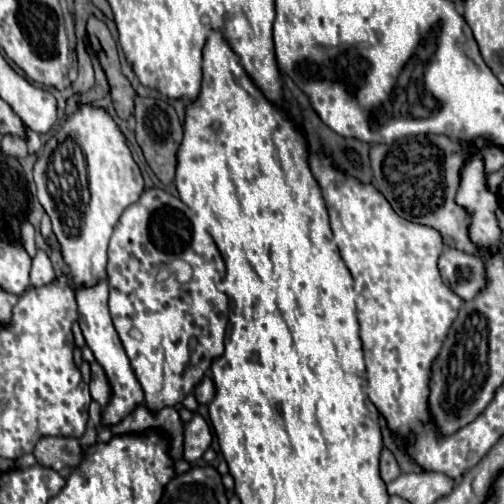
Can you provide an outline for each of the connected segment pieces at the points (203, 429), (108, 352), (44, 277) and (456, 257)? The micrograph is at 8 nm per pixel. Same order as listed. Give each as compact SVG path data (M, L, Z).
M193 414L193 418L185 424L185 460L195 462L209 448L213 436L211 428L201 414Z
M99 280L93 286L75 286L75 300L79 306L79 326L81 332L85 336L87 346L93 350L97 362L105 368L105 374L113 386L113 396L111 396L111 404L103 410L103 422L105 424L115 424L119 422L123 416L127 416L129 412L135 410L137 404L143 402L143 390L139 386L139 382L135 380L135 372L131 368L131 362L123 350L123 344L115 332L115 326L111 322L109 316L109 308L107 308L107 282Z
M37 250L33 264L31 264L31 284L45 286L45 284L53 282L53 278L55 278L55 272L53 272L49 256L45 254L45 250Z
M445 248L439 258L441 280L463 300L471 300L485 286L485 266L479 256Z

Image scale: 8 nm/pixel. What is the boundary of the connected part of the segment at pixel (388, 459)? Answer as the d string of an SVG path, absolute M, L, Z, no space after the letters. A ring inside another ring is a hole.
M383 448L383 452L381 452L381 478L385 482L391 482L399 474L401 474L401 470L399 470L399 464L397 464L393 452L389 448Z

